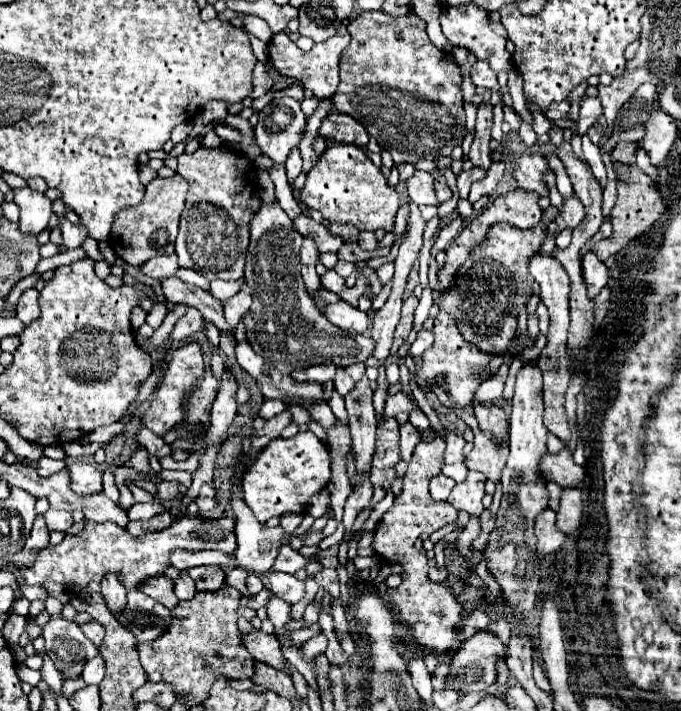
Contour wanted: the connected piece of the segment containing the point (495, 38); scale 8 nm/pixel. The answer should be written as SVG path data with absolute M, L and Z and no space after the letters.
M463 4L463 6L443 8L441 28L443 28L443 34L447 36L447 40L453 46L467 48L479 60L489 60L489 64L491 64L491 68L495 72L511 72L513 70L511 54L505 50L507 32L505 32L503 24L489 24L489 16L487 16L487 12L483 8L479 8L475 4Z

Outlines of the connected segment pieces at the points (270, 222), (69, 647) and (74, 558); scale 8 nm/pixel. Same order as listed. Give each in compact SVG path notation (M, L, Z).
M277 200L261 204L251 218L249 234L245 278L253 292L253 304L243 316L243 324L249 344L265 360L265 372L277 368L291 374L315 364L337 364L347 368L349 364L365 362L375 346L371 336L335 328L307 296L299 262L303 236L293 228L291 218Z
M63 616L51 618L47 622L47 626L43 628L43 638L45 638L47 656L55 662L55 668L61 672L63 678L79 678L81 672L83 672L83 664L97 654L95 644L91 644L91 640L87 640L87 636L83 634L81 626L75 624L75 622L65 620Z
M183 516L165 530L145 532L141 538L135 538L117 524L87 522L83 532L65 534L63 542L57 546L49 544L47 548L43 548L43 552L39 552L31 568L21 568L19 572L29 586L43 586L47 582L55 582L59 586L89 588L93 592L101 592L101 582L107 572L119 572L119 582L127 588L127 592L131 592L139 590L141 584L145 584L149 578L165 574L165 570L171 568L169 558L173 550L221 550L233 554L237 548L233 524L235 520L231 516L217 520Z

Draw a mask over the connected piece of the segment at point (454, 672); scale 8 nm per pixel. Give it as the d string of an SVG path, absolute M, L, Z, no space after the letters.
M489 630L477 632L463 642L451 660L451 686L461 694L487 690L497 682L497 664L503 658L505 650L501 638Z

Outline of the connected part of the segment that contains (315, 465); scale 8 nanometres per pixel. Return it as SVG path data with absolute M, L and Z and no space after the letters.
M299 432L293 438L275 438L267 444L253 464L247 468L243 478L243 498L253 510L259 522L273 516L283 516L287 512L303 514L309 500L321 492L331 480L331 452L325 442L321 442L313 432Z

